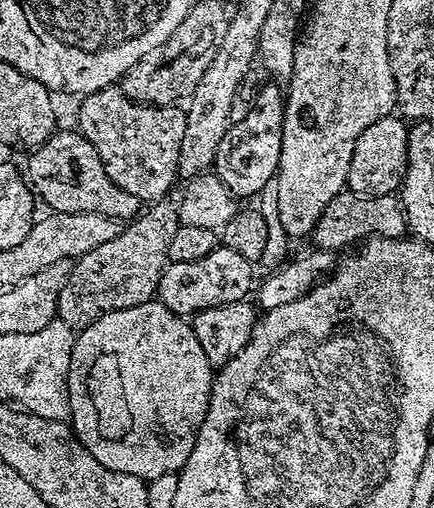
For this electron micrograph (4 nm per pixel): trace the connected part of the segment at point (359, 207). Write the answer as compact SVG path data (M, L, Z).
M350 191L341 192L332 200L314 227L312 240L318 250L337 252L357 241L371 238L400 239L408 230L405 210L400 198L392 195L358 196Z

